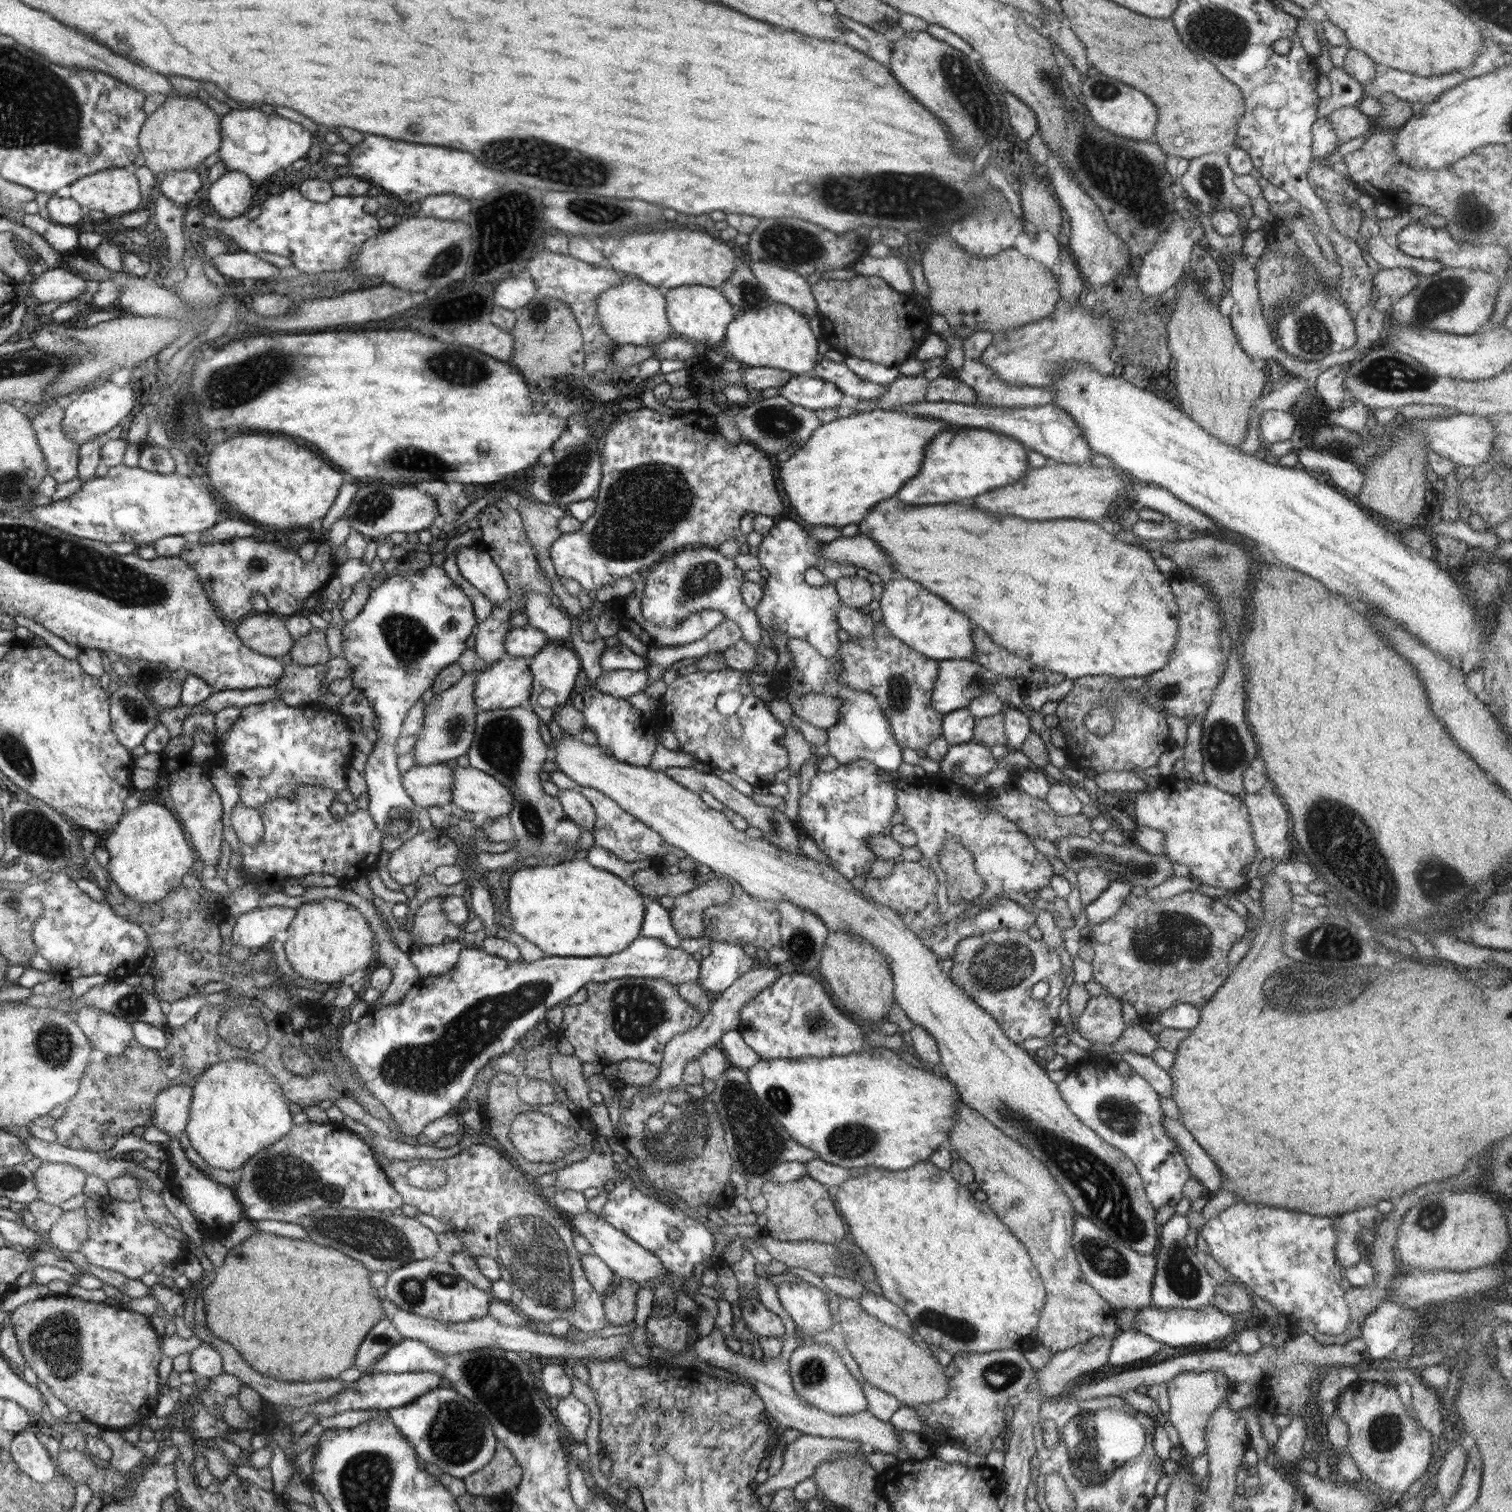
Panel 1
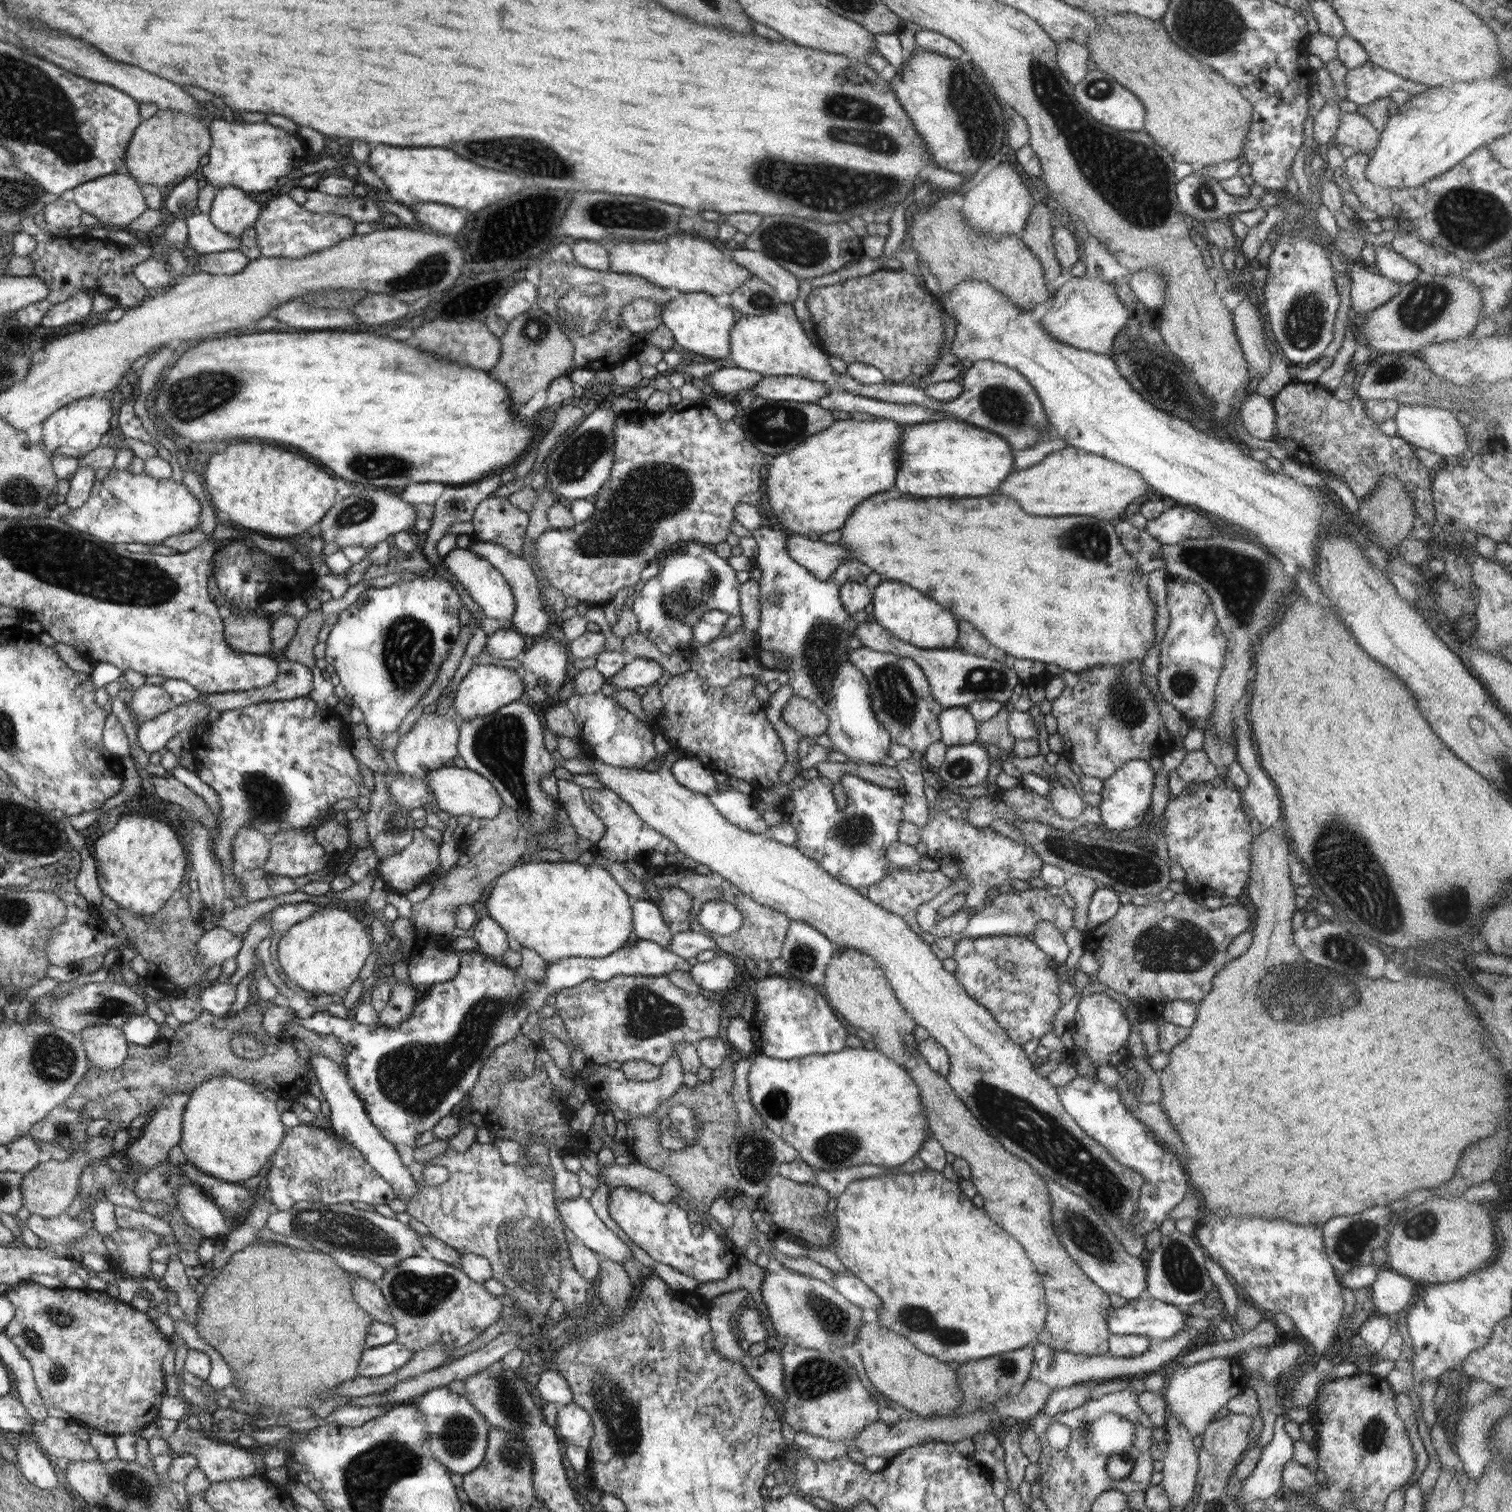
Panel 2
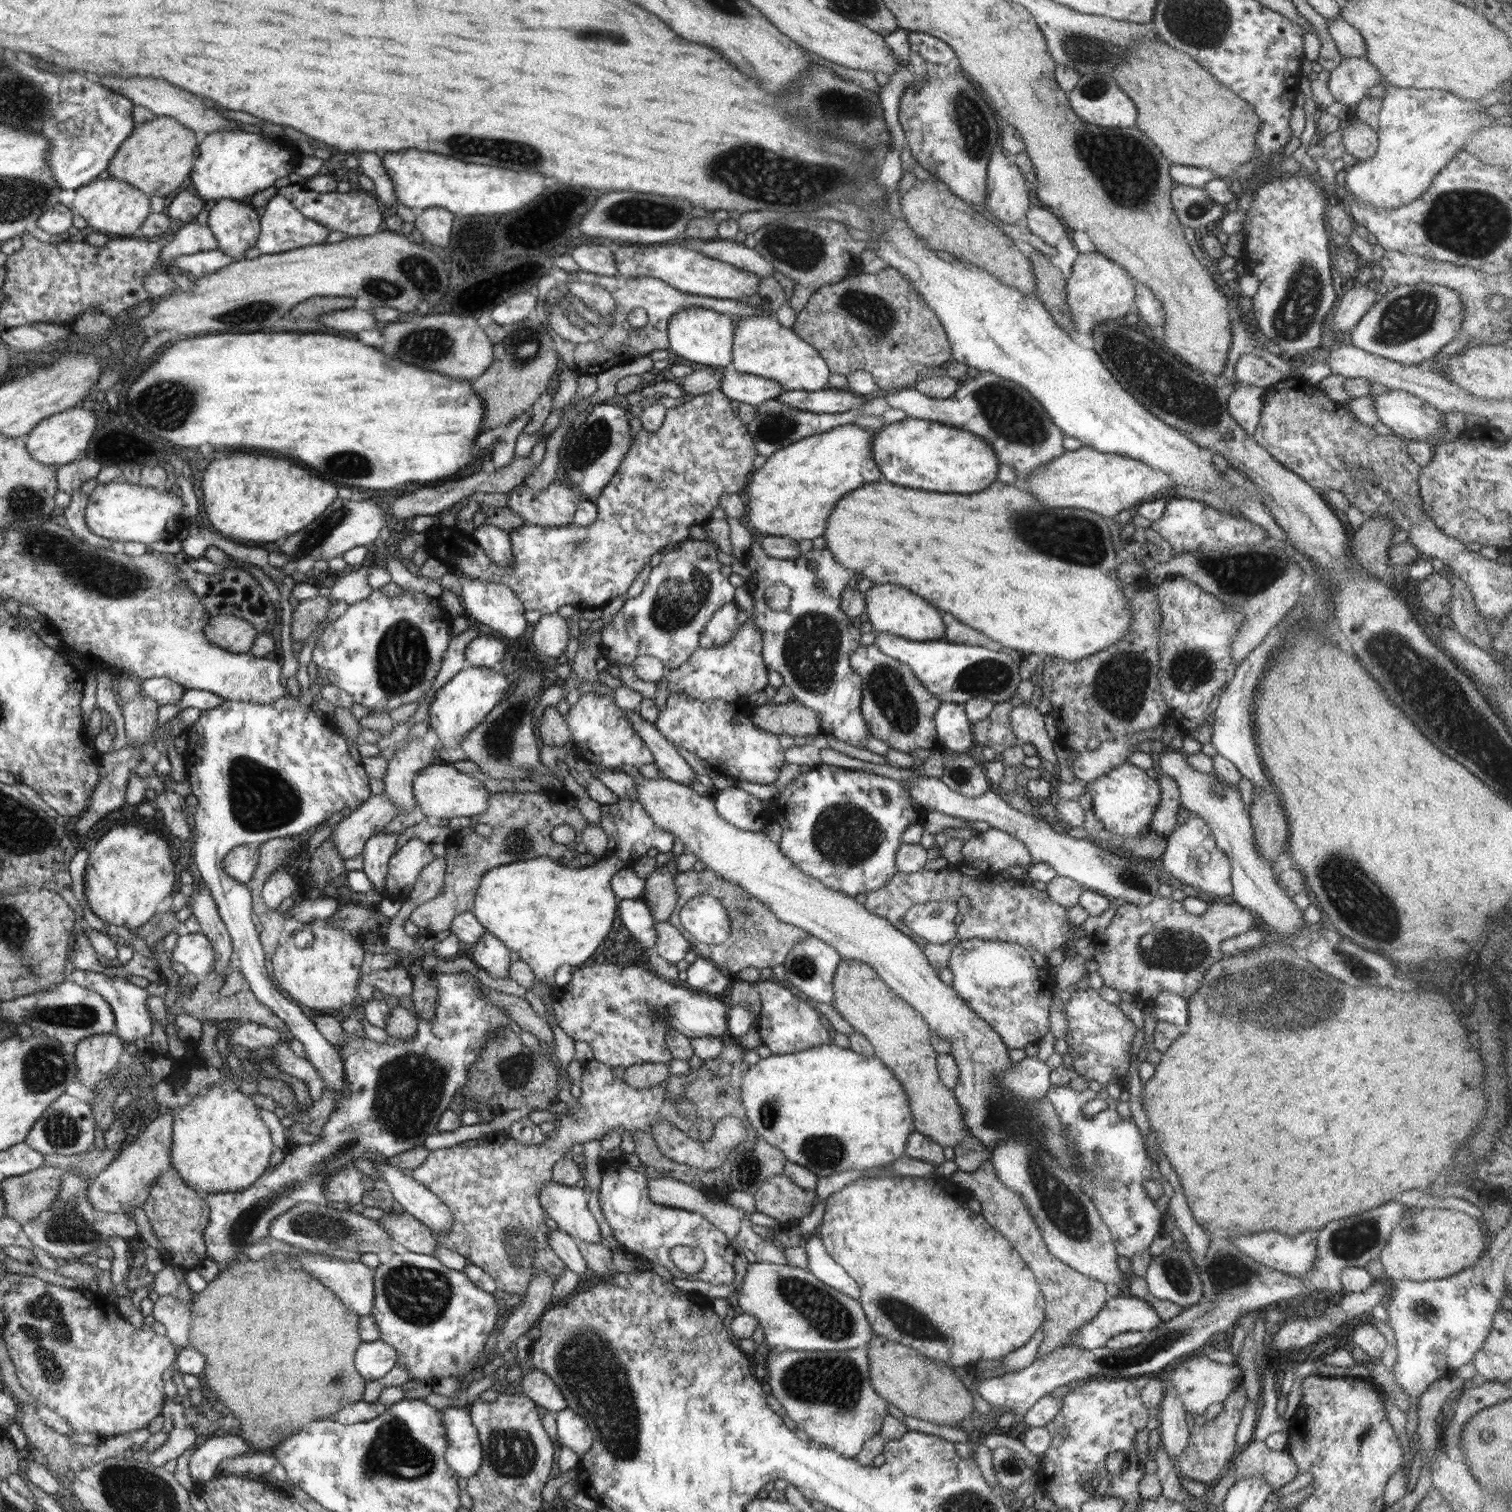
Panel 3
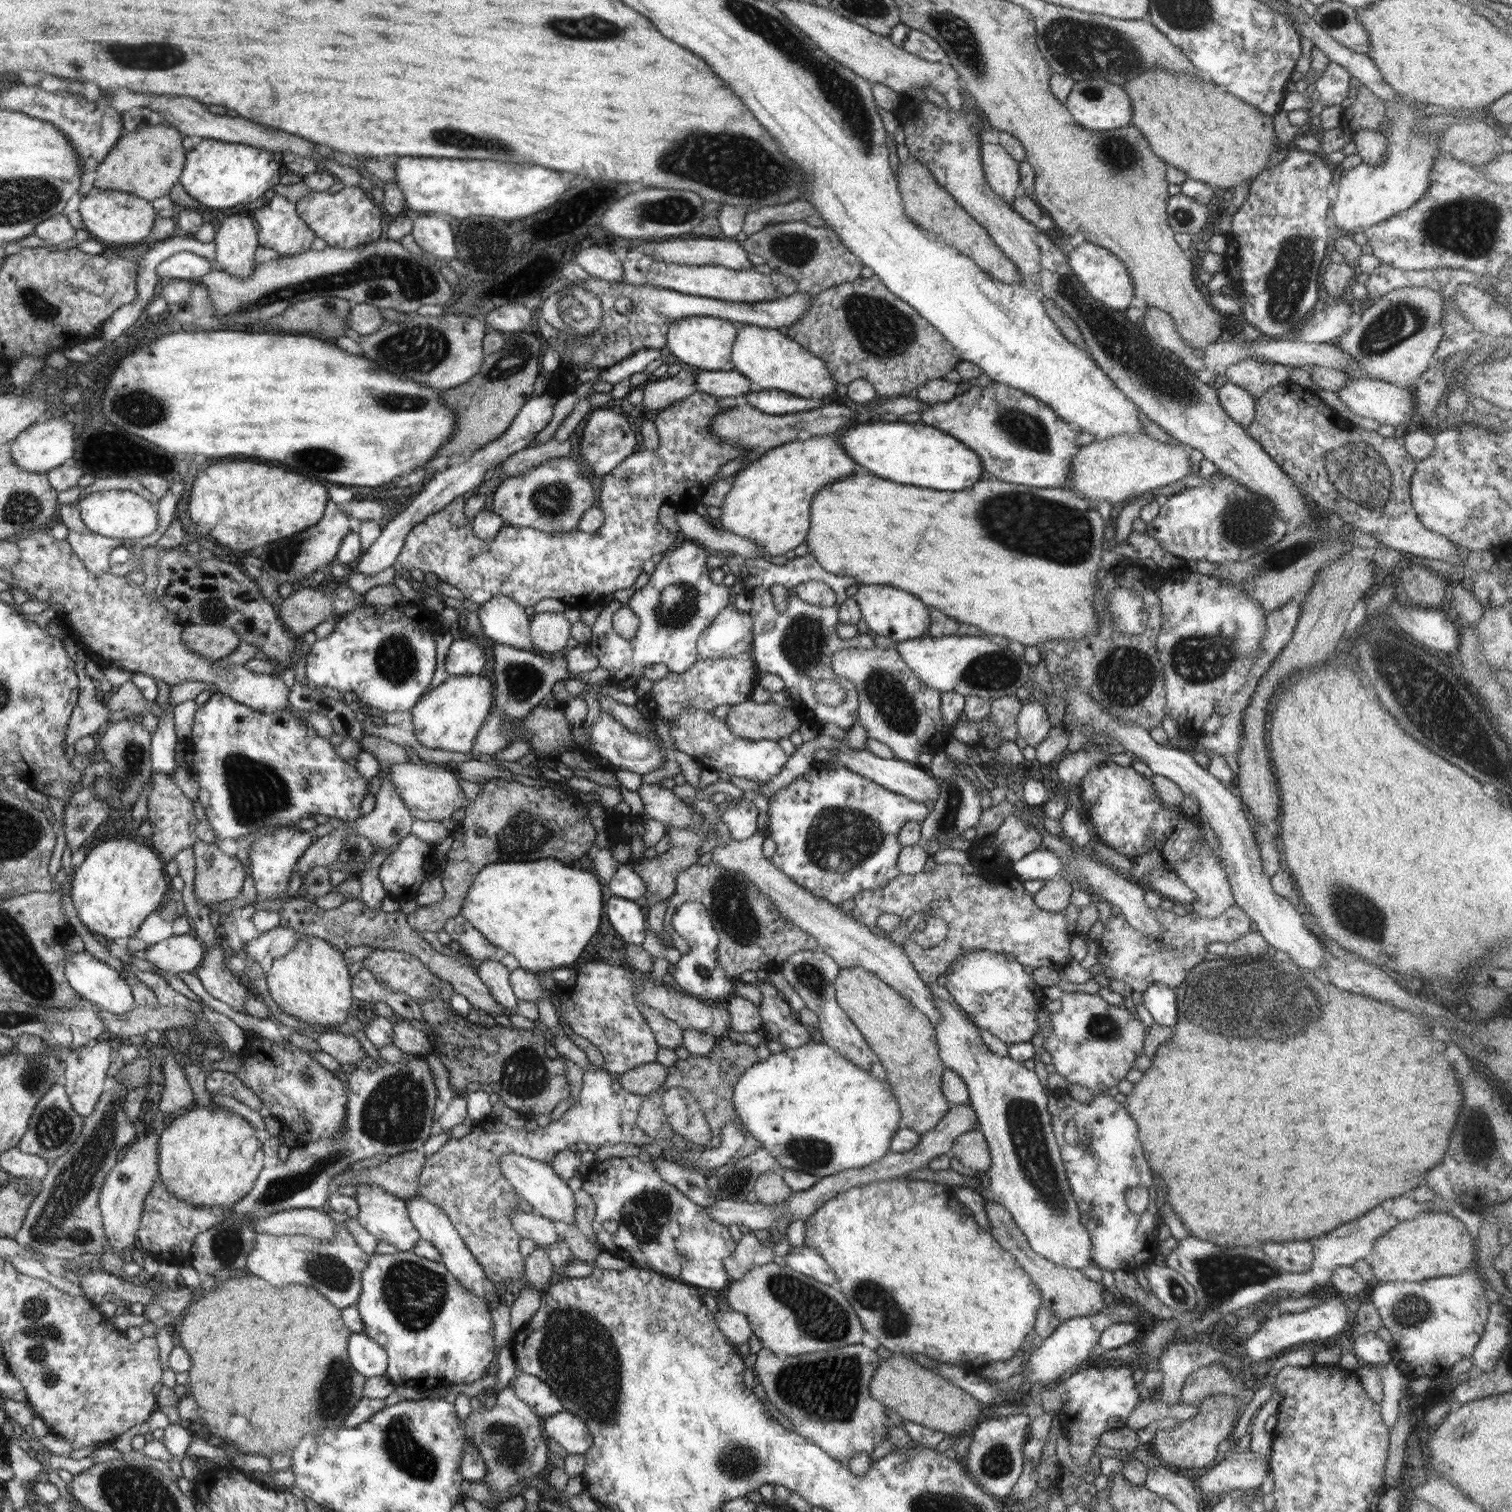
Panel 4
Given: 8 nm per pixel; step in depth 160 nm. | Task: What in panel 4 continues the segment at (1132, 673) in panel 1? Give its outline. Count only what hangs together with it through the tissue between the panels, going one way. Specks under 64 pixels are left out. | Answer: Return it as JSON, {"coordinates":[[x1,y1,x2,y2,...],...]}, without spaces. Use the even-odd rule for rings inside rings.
{"coordinates":[[856,472,847,477,840,477,822,487,811,500,809,506,809,529,805,536,806,546,814,558,826,572,837,576,852,577,861,585,881,585,900,588,904,592,914,594,916,599,922,600,926,606,934,606,957,622,980,628,984,633,1003,636,1008,640,1015,640,1024,647,1038,646,1047,640,1054,642,1068,642,1068,640,1084,640,1086,635,1098,632,1100,621,1098,612,1101,596,1098,594,1096,572,1101,568,1102,542,1104,528,1109,524,1098,513,1098,505,1086,497,1079,497,1072,489,1044,489,1025,487,1002,480,978,479,976,486,966,488,962,492,938,492,928,488,912,488,904,484,894,484,890,480,882,480,868,472]]}

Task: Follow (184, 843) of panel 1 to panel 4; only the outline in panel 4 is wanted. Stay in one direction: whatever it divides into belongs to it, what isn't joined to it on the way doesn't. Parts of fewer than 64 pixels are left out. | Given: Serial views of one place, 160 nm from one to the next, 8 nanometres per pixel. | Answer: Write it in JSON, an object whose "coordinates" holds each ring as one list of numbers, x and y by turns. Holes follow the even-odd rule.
{"coordinates":[[120,837,108,841,91,841,86,860,73,874,70,898,80,922,99,939,133,939,147,916,156,912,168,882,162,862,154,848]]}

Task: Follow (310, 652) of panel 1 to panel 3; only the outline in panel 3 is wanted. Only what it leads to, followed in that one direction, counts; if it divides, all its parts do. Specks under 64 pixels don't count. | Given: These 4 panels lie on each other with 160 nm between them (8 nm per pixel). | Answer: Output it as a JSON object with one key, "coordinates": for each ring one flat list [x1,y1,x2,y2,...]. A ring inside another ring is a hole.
{"coordinates":[[324,596,303,599,292,610,291,636,294,642,309,639,313,631,316,631,330,611,331,603]]}

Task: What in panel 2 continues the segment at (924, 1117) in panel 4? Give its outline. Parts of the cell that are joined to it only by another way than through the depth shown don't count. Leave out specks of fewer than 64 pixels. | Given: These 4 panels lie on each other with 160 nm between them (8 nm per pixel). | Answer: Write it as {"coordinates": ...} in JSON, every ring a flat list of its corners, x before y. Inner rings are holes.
{"coordinates":[[840,946,826,967,822,993,851,1029,862,1028,868,1032,875,1049,908,1072,920,1089,930,1134,946,1152,968,1162,970,1179,977,1194,984,1199,983,1209,1022,1245,1027,1257,1045,1279,1047,1319,1036,1342,1053,1350,1083,1356,1108,1353,1112,1336,1106,1322,1106,1315,1112,1307,1109,1294,1082,1272,1054,1232,1052,1205,1044,1177,1018,1155,1008,1152,995,1137,988,1135,972,1111,958,1099,947,1079,926,1064,918,1045,913,1046,912,1036,918,1024,896,998,885,971,871,956]]}

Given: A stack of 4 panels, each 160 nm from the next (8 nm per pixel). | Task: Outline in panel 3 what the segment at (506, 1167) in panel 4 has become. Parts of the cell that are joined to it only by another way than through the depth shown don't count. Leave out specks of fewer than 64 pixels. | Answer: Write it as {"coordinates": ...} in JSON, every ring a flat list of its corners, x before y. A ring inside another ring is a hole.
{"coordinates":[[555,1180,540,1188,540,1205,561,1231,576,1240,600,1243,602,1239,598,1222,588,1209,588,1195,584,1189,560,1184]]}

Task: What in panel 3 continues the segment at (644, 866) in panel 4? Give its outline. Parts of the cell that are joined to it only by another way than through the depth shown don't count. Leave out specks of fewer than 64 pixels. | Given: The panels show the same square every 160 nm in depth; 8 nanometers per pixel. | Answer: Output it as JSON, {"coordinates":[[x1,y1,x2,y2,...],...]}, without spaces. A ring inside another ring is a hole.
{"coordinates":[[677,856,673,858,673,861,656,868,645,878,646,884,640,899,648,905,656,923,669,922,670,914,678,900,674,885,674,878,679,872,675,861]]}

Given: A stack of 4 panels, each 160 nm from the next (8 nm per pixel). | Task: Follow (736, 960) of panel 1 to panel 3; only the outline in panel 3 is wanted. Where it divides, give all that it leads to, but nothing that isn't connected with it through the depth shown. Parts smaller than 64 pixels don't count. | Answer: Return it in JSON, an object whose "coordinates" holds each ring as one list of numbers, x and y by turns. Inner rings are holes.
{"coordinates":[[697,956,696,960,688,965,684,984,697,992,720,995,728,988,730,978,726,978,711,960]]}

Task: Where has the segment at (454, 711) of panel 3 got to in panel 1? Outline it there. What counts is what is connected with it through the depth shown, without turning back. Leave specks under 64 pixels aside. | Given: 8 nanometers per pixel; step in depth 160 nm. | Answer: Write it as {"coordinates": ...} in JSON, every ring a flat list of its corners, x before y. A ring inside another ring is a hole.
{"coordinates":[[505,655,482,671,475,682,475,709,479,712,488,710,509,709,514,706,526,705,530,700,534,687,533,674,528,669,531,660]]}

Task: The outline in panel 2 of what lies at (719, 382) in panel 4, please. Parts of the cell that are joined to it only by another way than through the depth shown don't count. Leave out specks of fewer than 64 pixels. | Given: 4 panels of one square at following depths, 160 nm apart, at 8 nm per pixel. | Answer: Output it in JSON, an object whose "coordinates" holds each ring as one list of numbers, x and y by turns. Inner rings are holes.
{"coordinates":[[765,376,749,390,756,399,815,403,818,398,830,393,833,387,831,383,812,382,799,376]]}

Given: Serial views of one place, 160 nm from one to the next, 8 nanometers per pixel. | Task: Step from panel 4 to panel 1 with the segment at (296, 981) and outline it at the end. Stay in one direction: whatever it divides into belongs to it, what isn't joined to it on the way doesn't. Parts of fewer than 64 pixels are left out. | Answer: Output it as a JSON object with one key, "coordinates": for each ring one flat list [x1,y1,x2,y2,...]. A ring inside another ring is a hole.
{"coordinates":[[323,898,303,902,296,910,294,920,287,928,289,937,283,946,296,974,312,982,332,984,356,970,366,970,374,952,373,928,355,905]]}

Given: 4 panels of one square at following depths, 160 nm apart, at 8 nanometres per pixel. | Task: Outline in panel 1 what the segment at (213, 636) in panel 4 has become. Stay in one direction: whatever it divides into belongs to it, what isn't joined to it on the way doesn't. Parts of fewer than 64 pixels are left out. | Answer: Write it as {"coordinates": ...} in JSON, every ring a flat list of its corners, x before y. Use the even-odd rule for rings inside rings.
{"coordinates":[[270,613,254,614,237,623,240,641,255,652,277,659,289,654,296,640,292,639,286,620]]}

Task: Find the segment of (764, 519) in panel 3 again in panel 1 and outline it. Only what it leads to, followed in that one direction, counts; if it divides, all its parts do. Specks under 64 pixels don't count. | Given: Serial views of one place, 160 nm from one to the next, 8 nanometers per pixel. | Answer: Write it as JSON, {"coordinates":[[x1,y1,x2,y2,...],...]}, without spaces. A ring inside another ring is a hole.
{"coordinates":[[897,408,862,411,852,416,838,417,832,422,821,424,802,446,791,453,788,460,780,462,778,476,784,494,788,495,788,502,796,516,810,526,842,528,847,524,859,523,875,504,894,496,906,480,916,476,928,440,948,427,952,427,952,424,933,418,910,416]]}

